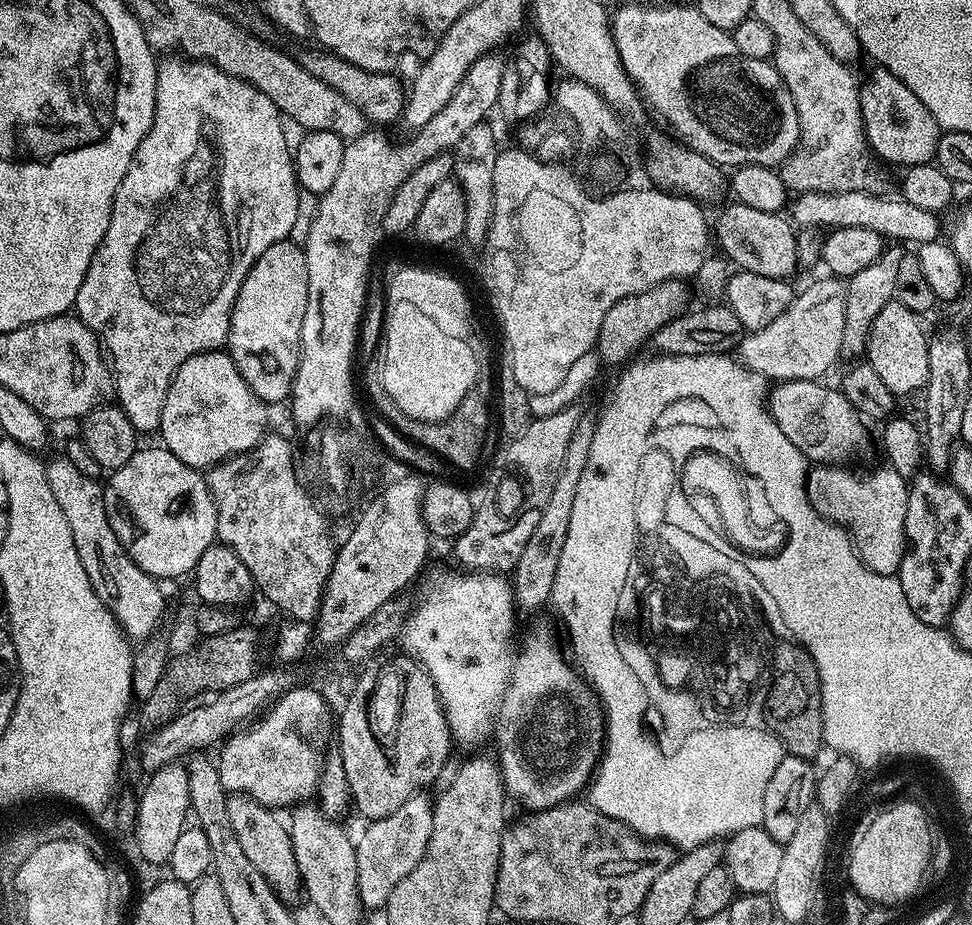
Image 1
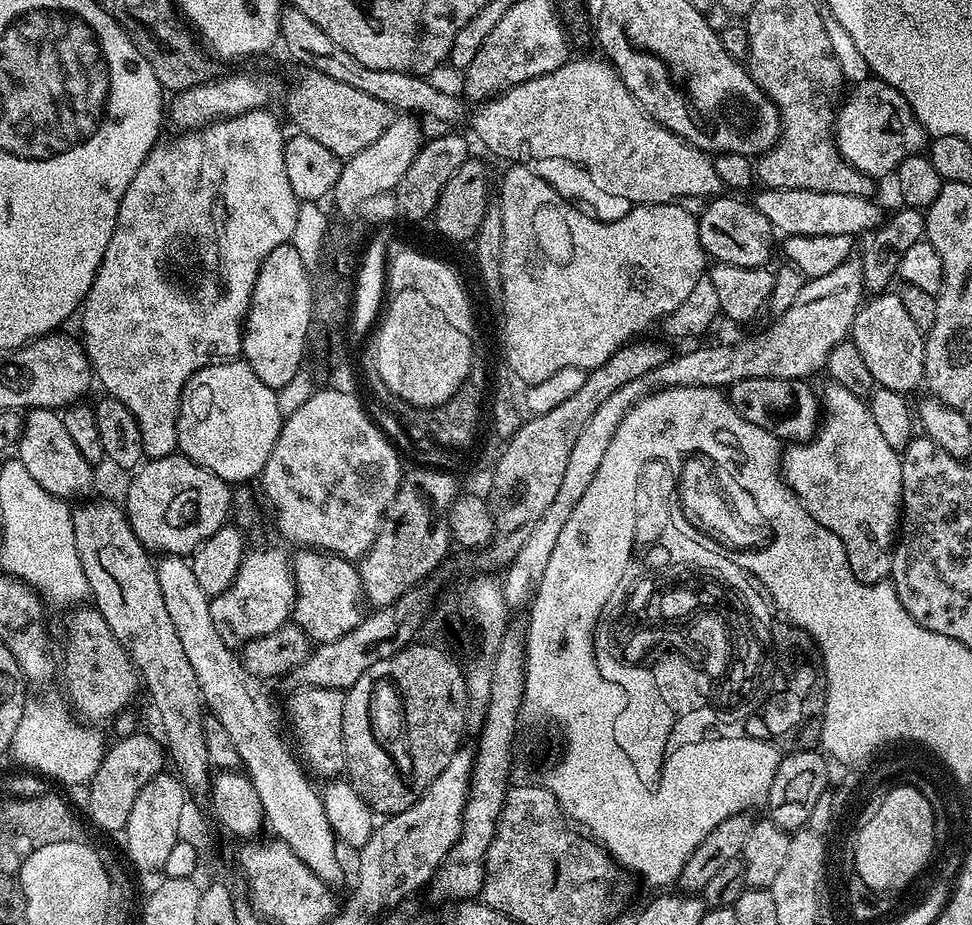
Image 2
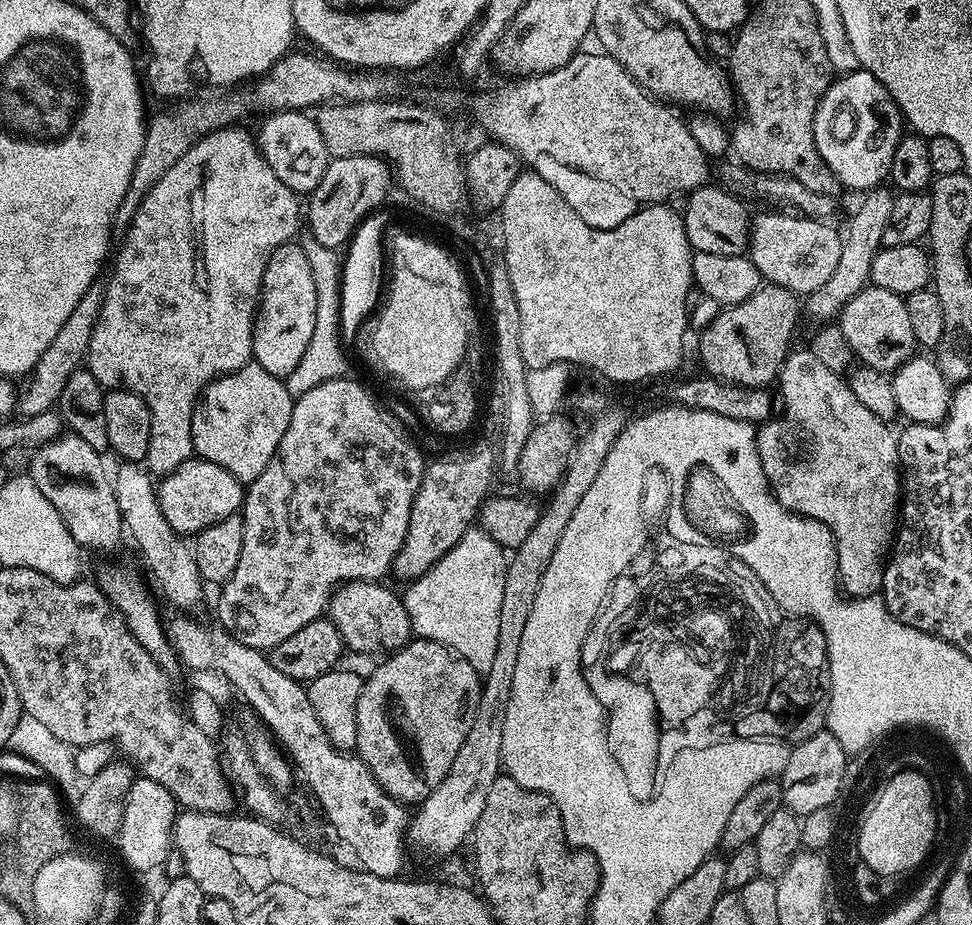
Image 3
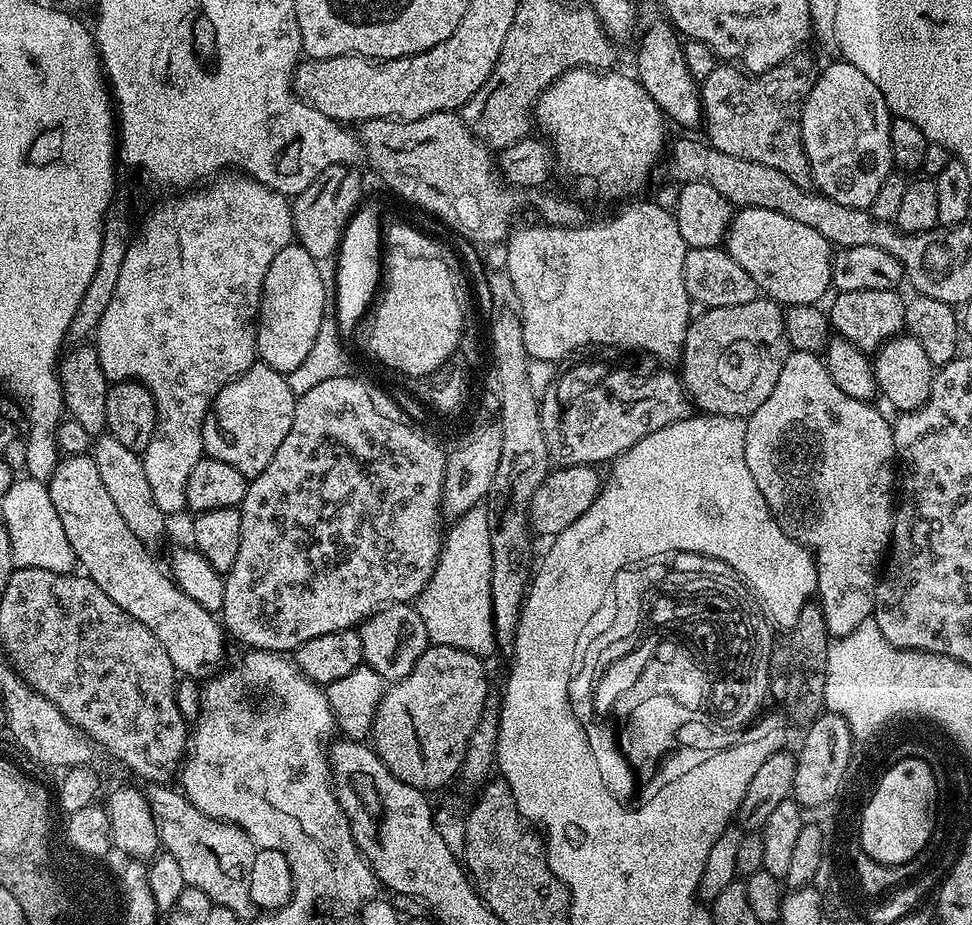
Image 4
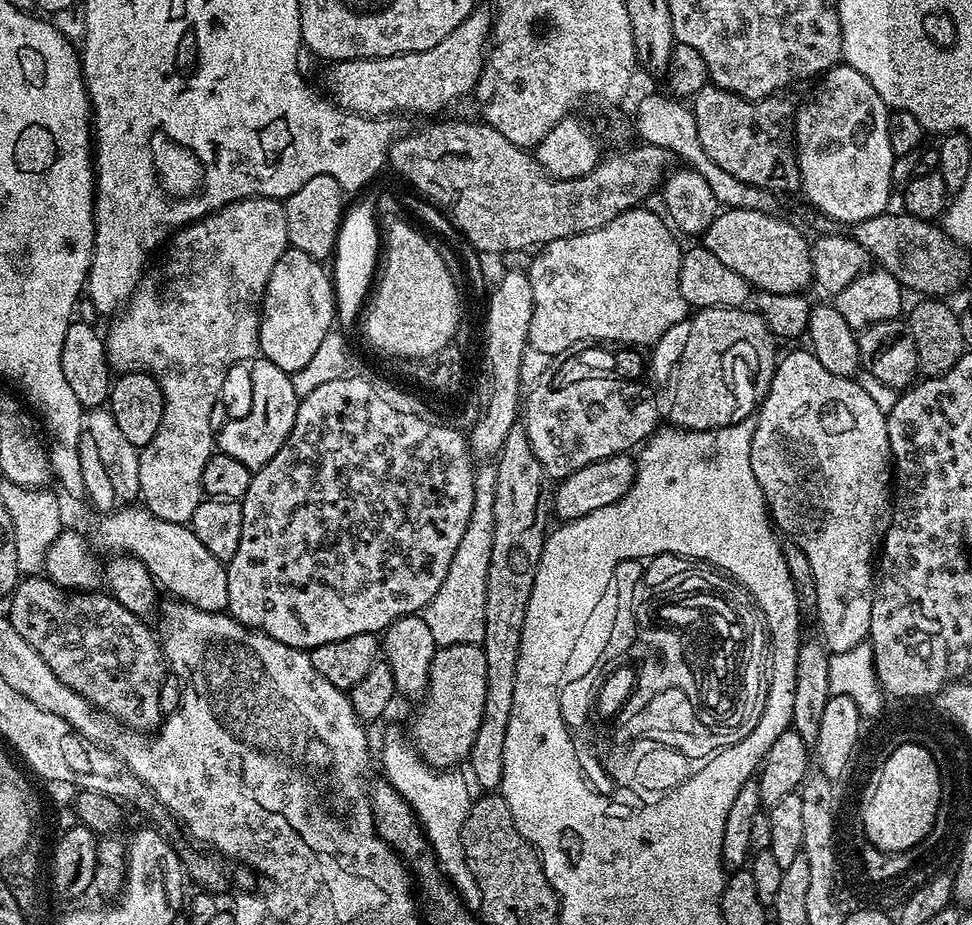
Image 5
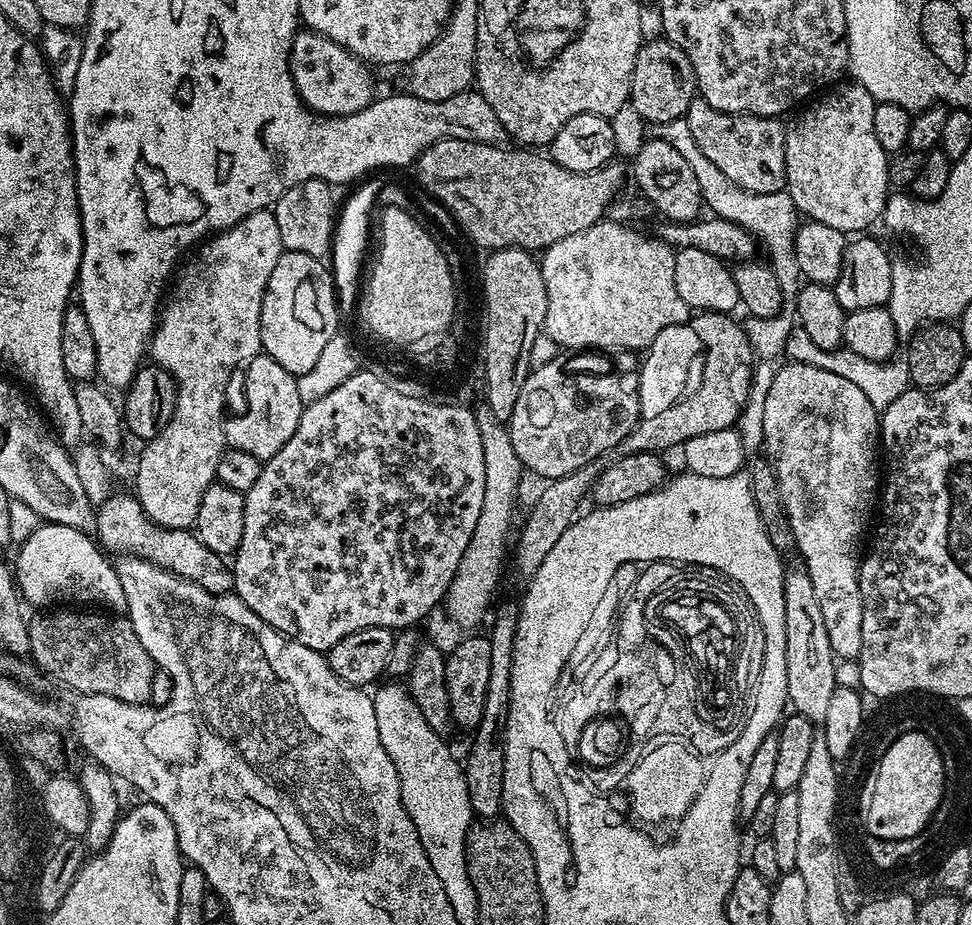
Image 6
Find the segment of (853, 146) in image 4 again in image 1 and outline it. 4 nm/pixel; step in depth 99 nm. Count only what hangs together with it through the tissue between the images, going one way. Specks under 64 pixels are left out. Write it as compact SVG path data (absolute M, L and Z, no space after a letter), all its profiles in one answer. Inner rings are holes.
M876 66L868 81L860 84L860 109L862 122L868 135L868 145L885 165L931 164L936 158L936 147L942 129L934 114L922 106L922 101L906 82L898 82L890 70Z

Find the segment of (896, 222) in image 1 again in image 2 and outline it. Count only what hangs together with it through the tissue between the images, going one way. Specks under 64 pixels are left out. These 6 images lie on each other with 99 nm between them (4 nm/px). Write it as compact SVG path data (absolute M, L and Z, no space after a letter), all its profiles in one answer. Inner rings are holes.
M761 187L759 189L760 193L754 197L754 203L756 209L758 209L762 214L766 214L766 218L771 222L773 229L777 233L783 234L785 237L789 236L817 236L818 234L846 234L853 238L859 237L859 232L864 232L863 234L871 233L873 230L880 227L886 219L886 212L883 212L878 205L875 204L875 199L866 196L855 196L854 194L834 194L833 192L819 192L818 190L786 190L785 188L765 188Z

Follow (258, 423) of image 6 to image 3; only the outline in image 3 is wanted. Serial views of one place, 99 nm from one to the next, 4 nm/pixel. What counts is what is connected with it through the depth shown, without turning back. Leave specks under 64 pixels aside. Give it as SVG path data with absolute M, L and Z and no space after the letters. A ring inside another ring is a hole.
M249 362L225 376L217 376L204 387L192 415L192 447L195 455L222 466L222 470L234 474L241 484L251 484L258 474L262 474L262 470L266 470L270 458L274 458L278 442L282 442L282 434L286 434L286 426L290 426L293 403L294 397L289 394L287 383L281 377L262 370L262 366L255 362Z

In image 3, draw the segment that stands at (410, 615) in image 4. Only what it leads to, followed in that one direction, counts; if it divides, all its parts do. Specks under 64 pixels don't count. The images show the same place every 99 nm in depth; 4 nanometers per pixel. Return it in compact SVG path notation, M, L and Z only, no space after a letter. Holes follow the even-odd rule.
M353 580L333 592L326 616L343 638L345 649L391 654L413 639L411 622L403 599L397 594L395 596L390 589L383 588L384 586L383 583L371 580Z

